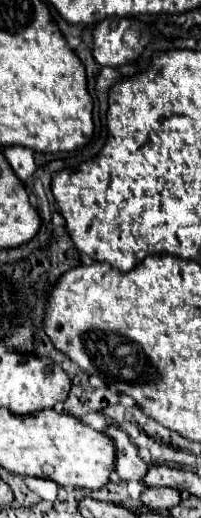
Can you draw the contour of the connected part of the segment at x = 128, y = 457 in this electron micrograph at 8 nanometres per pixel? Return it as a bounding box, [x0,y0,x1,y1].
[104,425,150,483]

